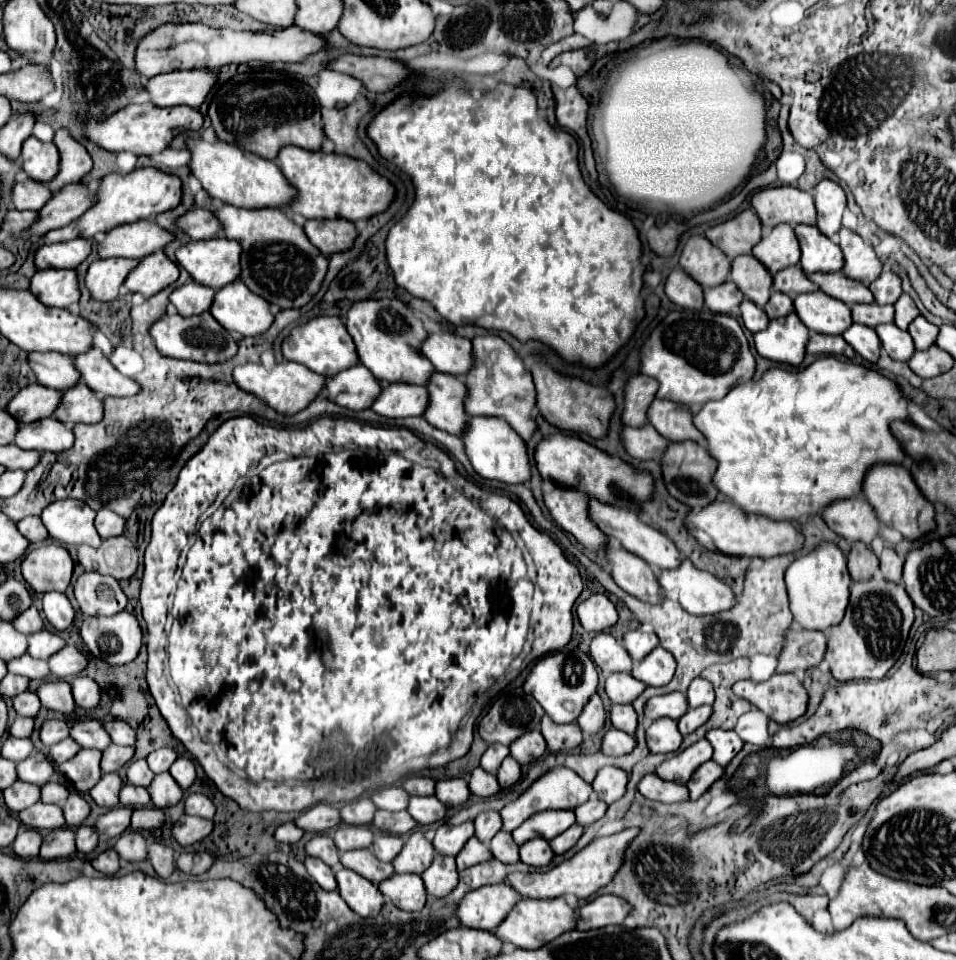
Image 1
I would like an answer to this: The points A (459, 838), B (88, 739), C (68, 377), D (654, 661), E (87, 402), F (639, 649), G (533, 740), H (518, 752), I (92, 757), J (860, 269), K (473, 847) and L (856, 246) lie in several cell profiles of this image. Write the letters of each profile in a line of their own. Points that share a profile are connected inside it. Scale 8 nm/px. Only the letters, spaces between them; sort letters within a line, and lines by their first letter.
A
B
C
D
E
F
G H
I
J L
K

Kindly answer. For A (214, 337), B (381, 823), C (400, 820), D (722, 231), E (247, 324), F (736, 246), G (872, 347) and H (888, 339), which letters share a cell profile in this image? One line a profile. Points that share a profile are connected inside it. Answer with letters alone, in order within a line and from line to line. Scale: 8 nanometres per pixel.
A
B C
D F
E
G
H

